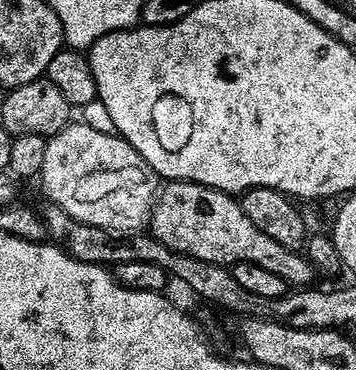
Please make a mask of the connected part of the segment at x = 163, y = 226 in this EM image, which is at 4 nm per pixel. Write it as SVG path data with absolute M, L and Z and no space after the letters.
M173 180L162 185L159 195L155 197L155 205L151 208L149 232L173 251L201 258L210 264L234 266L241 262L253 262L253 266L262 266L272 274L277 274L277 278L281 278L295 290L308 287L314 281L311 279L316 279L317 276L310 260L302 251L281 246L281 242L276 242L275 239L269 238L269 234L257 230L257 226L253 226L253 222L245 218L243 205L234 195L194 184L191 180Z

